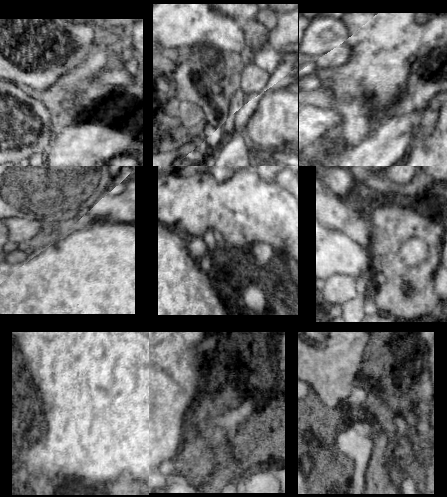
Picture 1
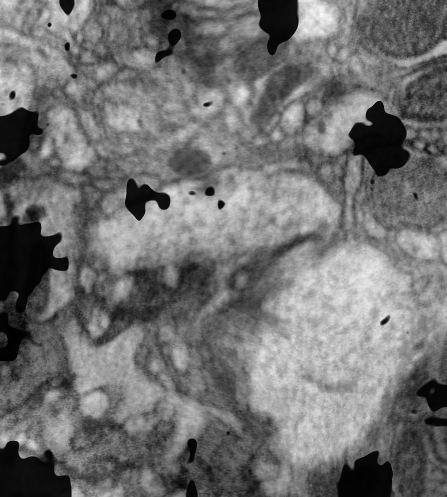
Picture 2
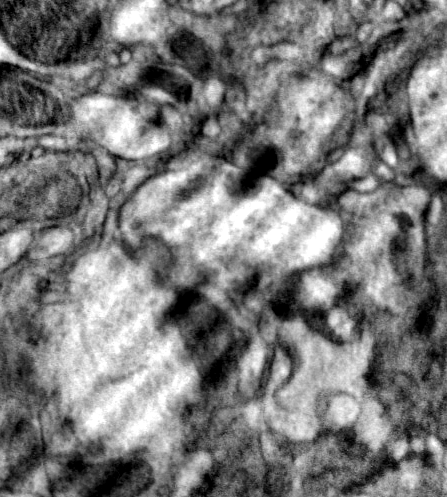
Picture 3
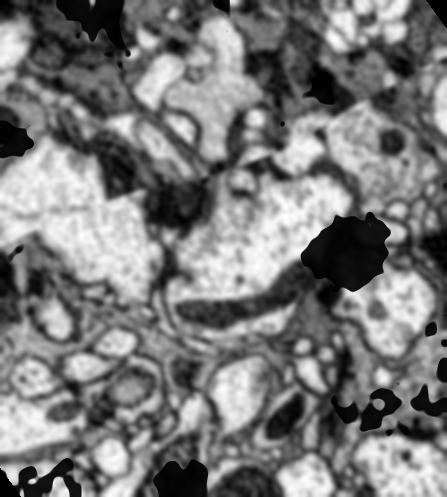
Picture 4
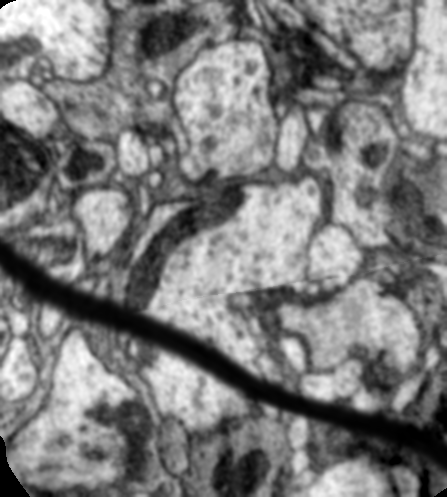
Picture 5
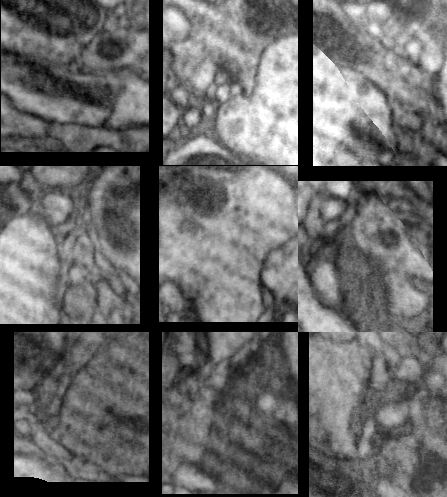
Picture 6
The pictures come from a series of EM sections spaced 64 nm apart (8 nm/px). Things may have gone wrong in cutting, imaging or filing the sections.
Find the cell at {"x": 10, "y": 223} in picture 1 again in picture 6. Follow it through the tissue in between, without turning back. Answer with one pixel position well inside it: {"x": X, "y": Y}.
{"x": 58, "y": 206}

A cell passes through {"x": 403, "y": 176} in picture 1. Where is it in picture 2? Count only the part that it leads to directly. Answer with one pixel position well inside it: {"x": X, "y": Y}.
{"x": 46, "y": 152}

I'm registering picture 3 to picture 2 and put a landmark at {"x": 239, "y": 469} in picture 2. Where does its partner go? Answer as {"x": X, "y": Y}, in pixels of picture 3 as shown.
{"x": 222, "y": 466}

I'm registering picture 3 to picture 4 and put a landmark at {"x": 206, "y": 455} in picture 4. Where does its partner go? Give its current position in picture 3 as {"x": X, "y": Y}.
{"x": 68, "y": 95}

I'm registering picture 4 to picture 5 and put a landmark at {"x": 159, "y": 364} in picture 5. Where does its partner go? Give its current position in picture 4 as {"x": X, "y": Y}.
{"x": 89, "y": 242}

